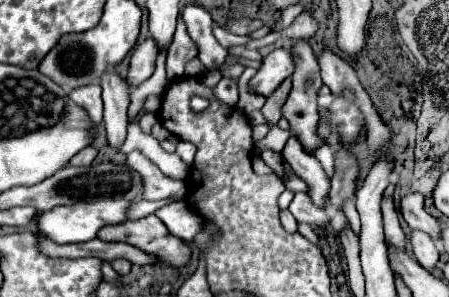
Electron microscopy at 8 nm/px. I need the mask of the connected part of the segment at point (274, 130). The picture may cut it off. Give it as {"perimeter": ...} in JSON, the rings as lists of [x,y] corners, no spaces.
{"perimeter":[[[273,125],[270,132],[268,132],[266,137],[256,144],[256,147],[260,152],[266,149],[281,152],[290,135],[290,131],[283,130],[277,125]]]}

